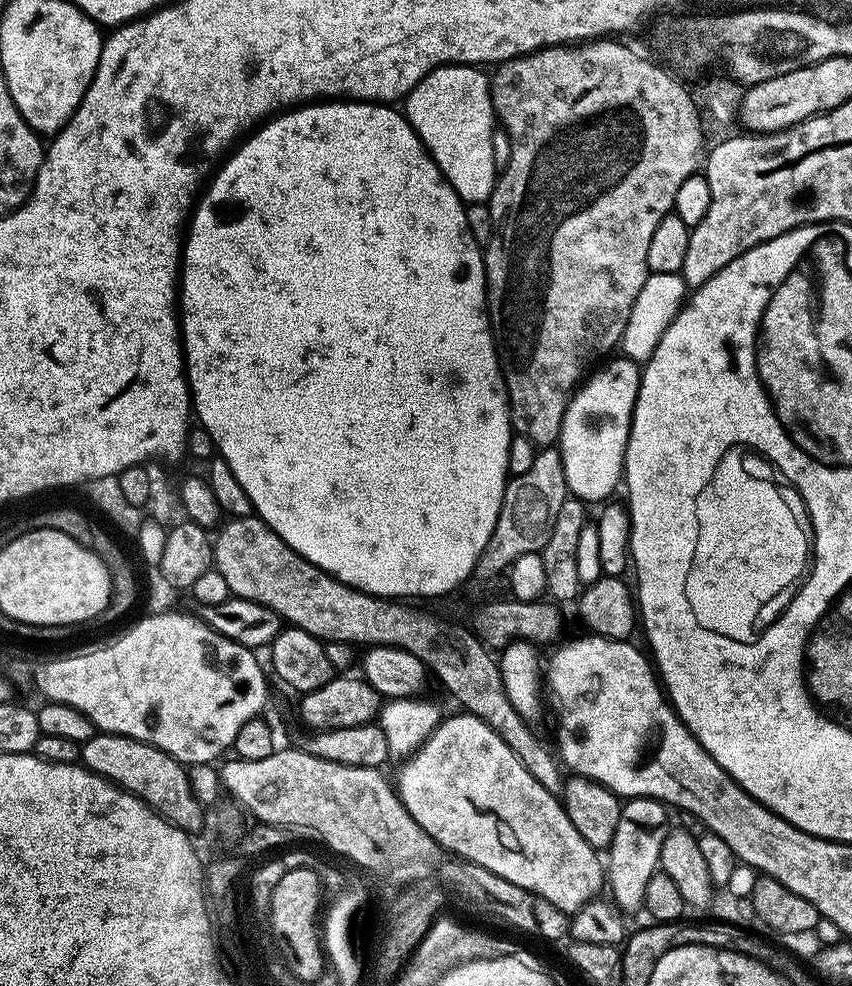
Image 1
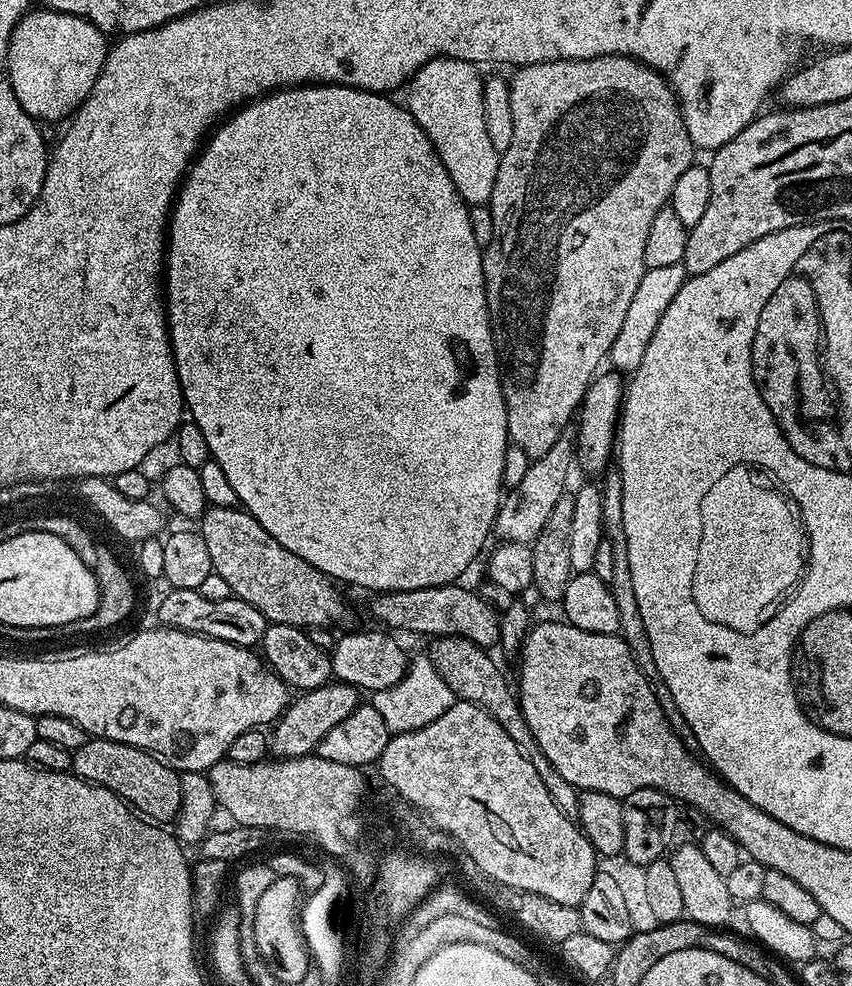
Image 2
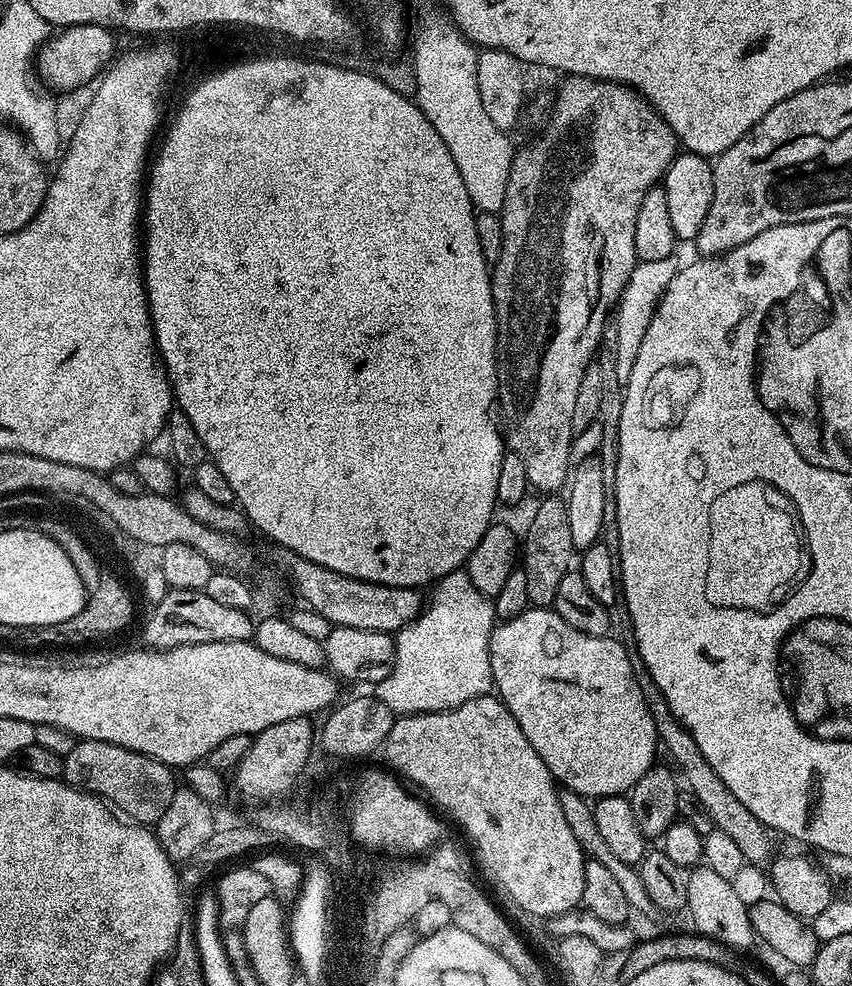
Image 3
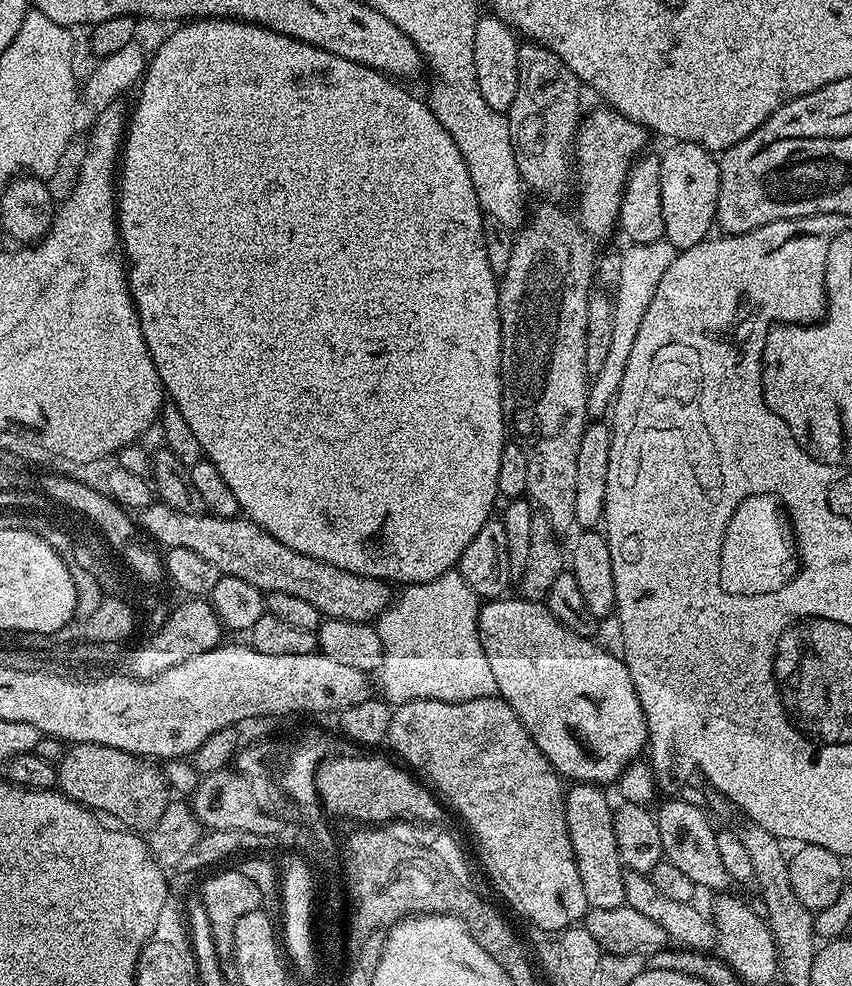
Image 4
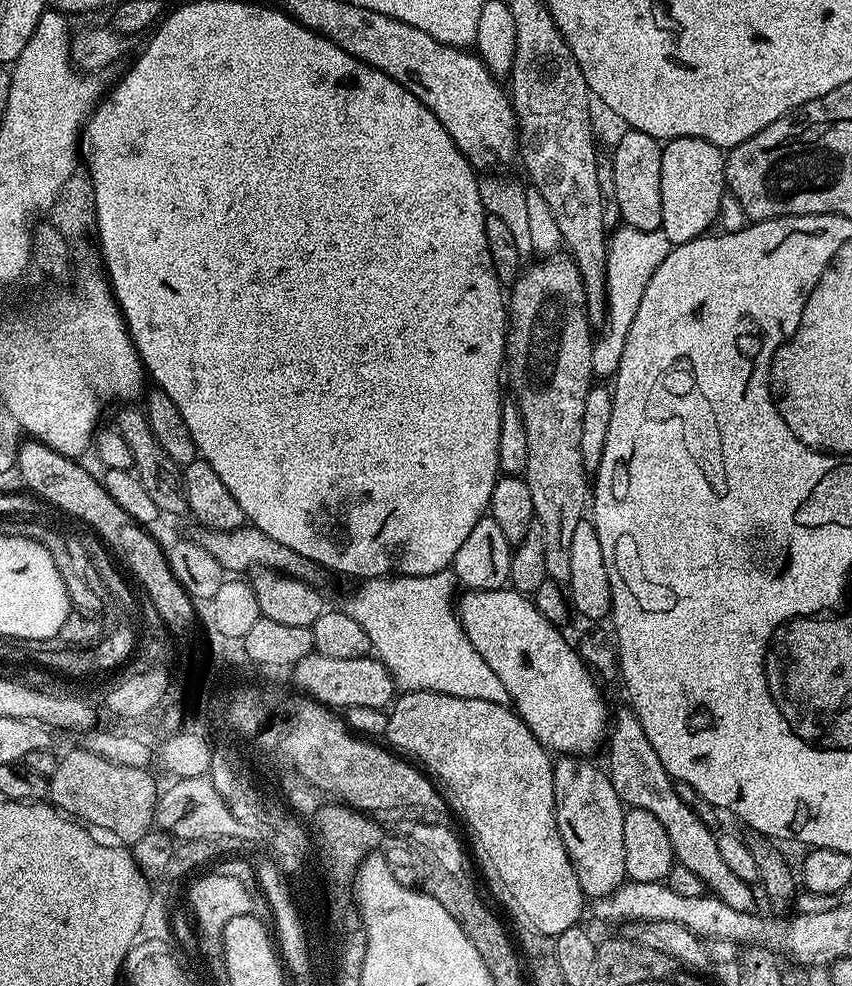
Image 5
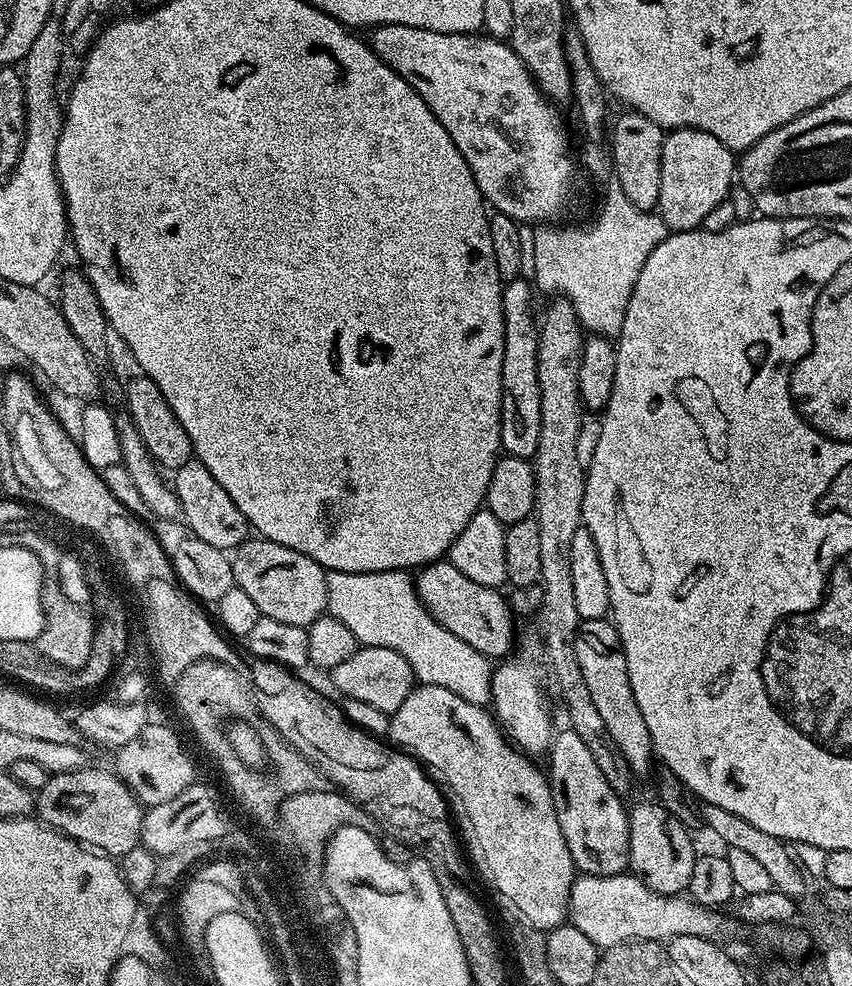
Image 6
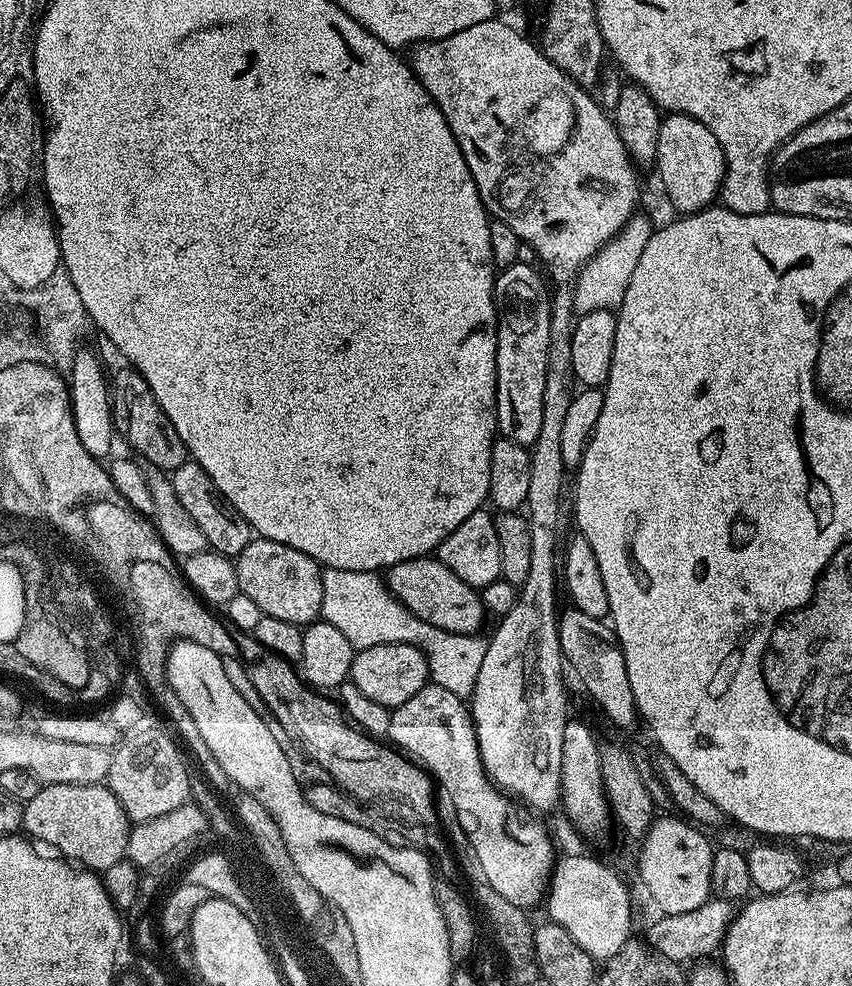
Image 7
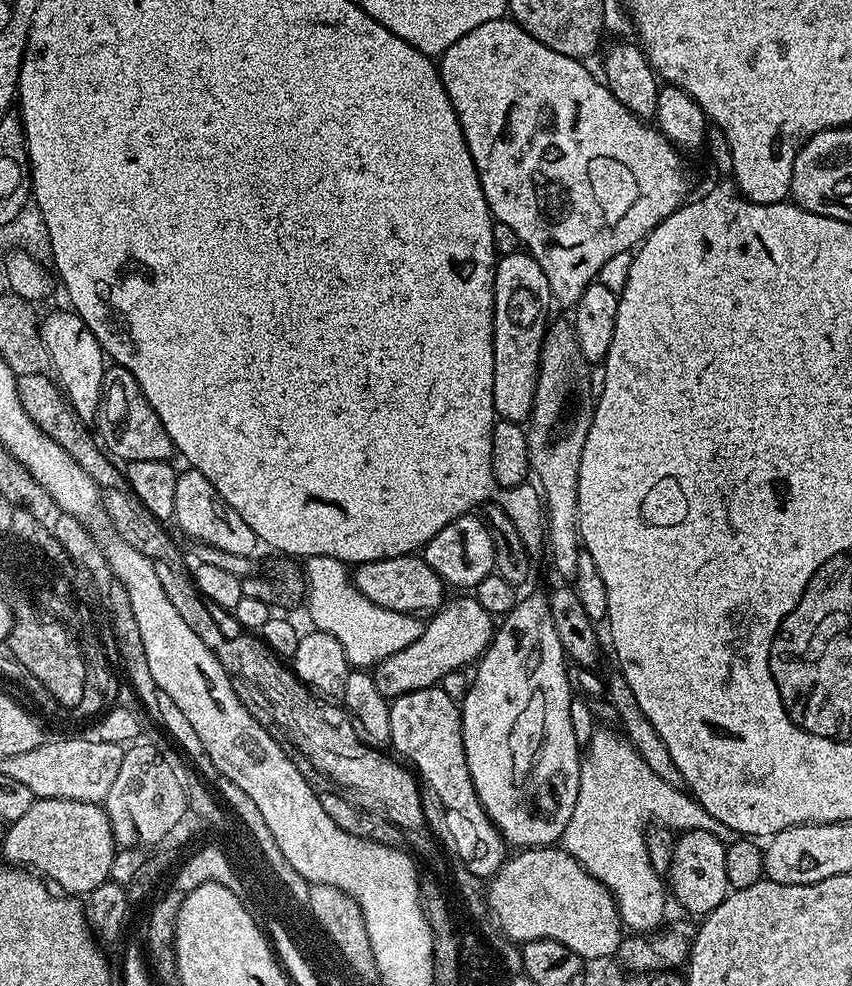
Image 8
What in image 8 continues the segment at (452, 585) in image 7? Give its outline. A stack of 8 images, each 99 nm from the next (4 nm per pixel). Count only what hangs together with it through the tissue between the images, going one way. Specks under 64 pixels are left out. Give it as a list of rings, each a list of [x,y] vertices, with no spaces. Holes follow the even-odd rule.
[[[423,555],[399,556],[398,558],[382,558],[374,562],[355,565],[351,573],[352,583],[370,602],[378,606],[386,606],[390,610],[405,612],[411,616],[435,614],[445,603],[446,585],[434,570],[425,562]]]

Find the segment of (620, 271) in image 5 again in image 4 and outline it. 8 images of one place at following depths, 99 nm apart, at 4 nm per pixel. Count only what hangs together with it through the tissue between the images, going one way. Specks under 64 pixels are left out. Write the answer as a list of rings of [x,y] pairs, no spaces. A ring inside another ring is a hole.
[[[666,239],[649,244],[634,244],[625,247],[622,252],[621,280],[614,291],[614,342],[610,342],[610,350],[606,354],[606,362],[602,362],[602,370],[591,377],[588,386],[588,414],[592,418],[600,416],[613,407],[618,390],[622,386],[622,374],[626,374],[626,361],[630,358],[630,350],[634,346],[634,338],[638,338],[638,329],[642,326],[642,318],[646,309],[654,299],[654,290],[658,290],[658,282],[662,282],[662,274],[670,270],[670,262],[674,262],[677,250],[670,246]]]

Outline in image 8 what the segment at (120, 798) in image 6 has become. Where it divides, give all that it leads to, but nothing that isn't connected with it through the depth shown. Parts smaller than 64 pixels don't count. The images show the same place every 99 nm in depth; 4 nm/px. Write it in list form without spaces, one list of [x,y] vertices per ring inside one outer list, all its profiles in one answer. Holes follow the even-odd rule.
[[[38,798],[30,806],[30,810],[22,814],[22,818],[11,821],[7,828],[8,833],[4,836],[4,856],[8,860],[5,861],[12,866],[27,866],[35,870],[41,877],[47,878],[57,889],[65,893],[87,894],[94,891],[103,880],[111,877],[112,863],[116,857],[118,845],[112,833],[112,822],[100,804],[83,804],[66,798],[46,798],[45,800]]]

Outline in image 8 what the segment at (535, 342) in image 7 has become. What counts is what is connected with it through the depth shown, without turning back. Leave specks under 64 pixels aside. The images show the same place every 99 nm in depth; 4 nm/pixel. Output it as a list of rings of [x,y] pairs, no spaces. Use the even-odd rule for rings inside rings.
[[[517,250],[497,259],[494,274],[494,406],[501,420],[527,421],[532,413],[536,376],[540,372],[540,348],[550,323],[548,307],[553,307],[552,291],[542,274],[542,266],[527,251]]]

